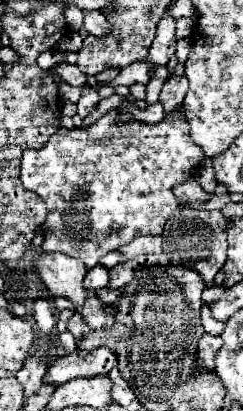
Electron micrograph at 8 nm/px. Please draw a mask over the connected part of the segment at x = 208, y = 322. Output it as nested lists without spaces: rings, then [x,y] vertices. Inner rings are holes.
[[[204,303],[200,317],[202,317],[204,331],[208,331],[208,333],[214,333],[214,335],[220,335],[220,333],[224,331],[224,323],[220,323],[220,321],[214,321],[214,317],[210,317],[210,307],[208,307],[208,303]]]

